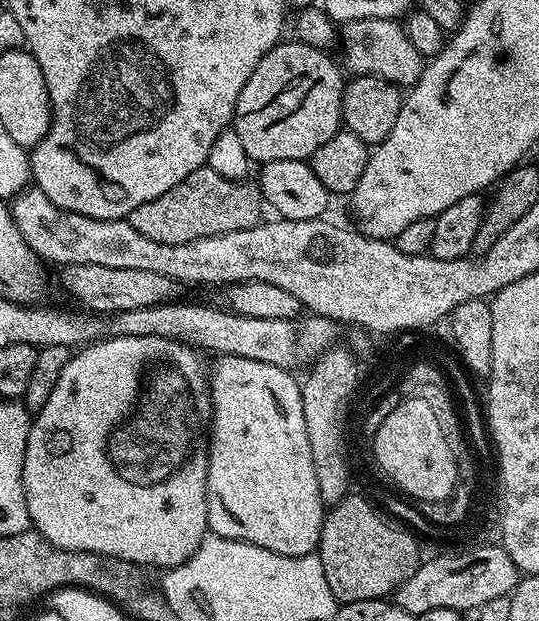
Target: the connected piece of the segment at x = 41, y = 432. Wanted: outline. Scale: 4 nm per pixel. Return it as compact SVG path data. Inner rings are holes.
M120 336L104 338L101 342L79 349L70 362L60 372L48 404L33 415L30 435L24 452L24 472L22 483L26 489L30 525L43 538L61 550L87 550L106 554L109 558L128 560L135 564L147 562L150 566L169 568L184 564L198 551L203 538L208 533L208 504L206 503L206 481L208 480L208 431L212 411L210 408L210 388L208 374L202 370L202 362L194 347L186 346L172 338L160 336Z

